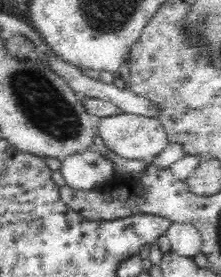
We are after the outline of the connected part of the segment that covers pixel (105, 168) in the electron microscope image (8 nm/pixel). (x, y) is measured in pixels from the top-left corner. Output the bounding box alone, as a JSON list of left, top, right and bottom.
[61,151,115,191]

